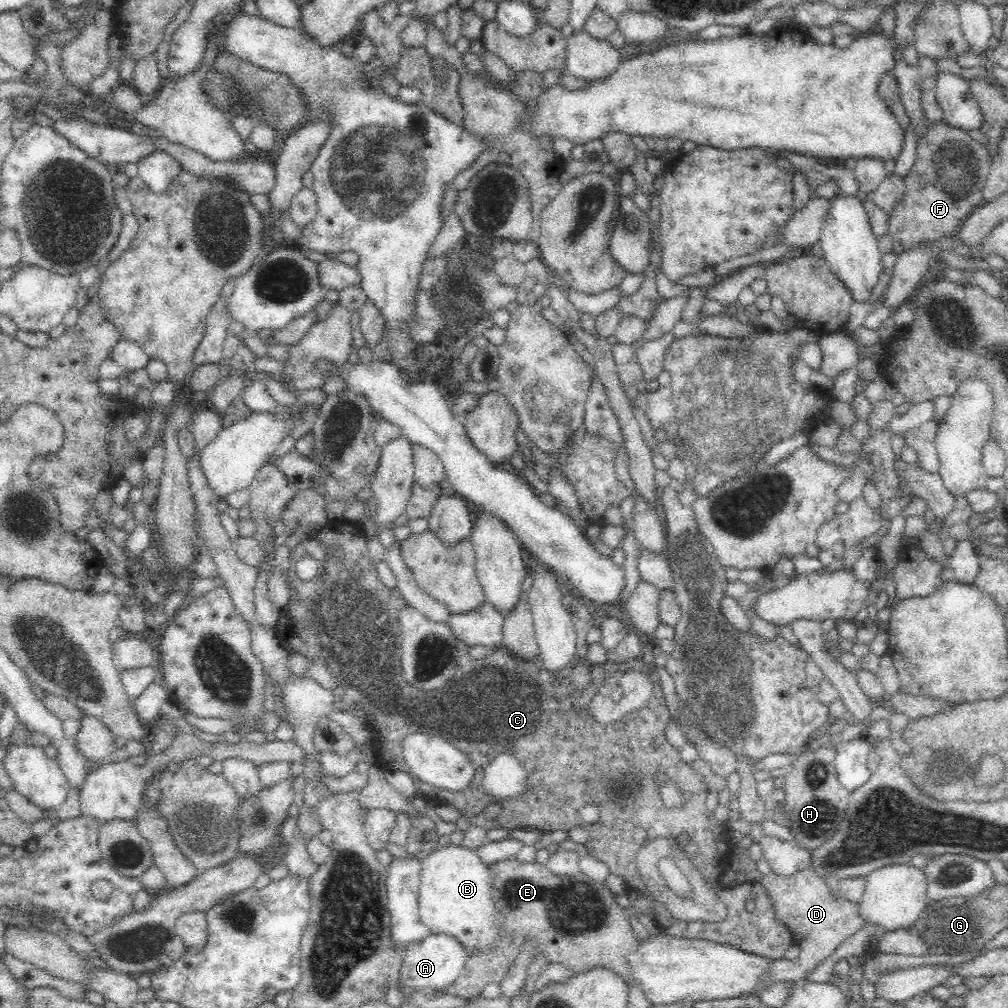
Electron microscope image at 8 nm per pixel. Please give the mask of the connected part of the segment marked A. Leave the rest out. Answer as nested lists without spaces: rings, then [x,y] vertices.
[[[432,934],[422,942],[414,942],[404,950],[400,965],[400,990],[414,988],[415,991],[443,992],[462,974],[467,959],[464,947],[452,936]]]

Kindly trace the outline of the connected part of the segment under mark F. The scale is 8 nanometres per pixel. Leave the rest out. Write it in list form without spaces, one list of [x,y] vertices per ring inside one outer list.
[[[936,122],[917,142],[912,170],[903,178],[906,194],[889,217],[888,234],[896,255],[910,251],[918,244],[954,237],[967,218],[985,204],[982,189],[991,172],[993,155],[960,127]]]

